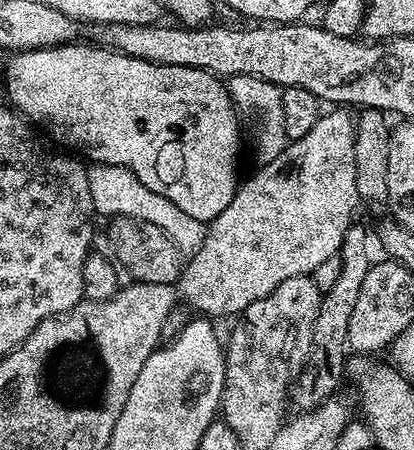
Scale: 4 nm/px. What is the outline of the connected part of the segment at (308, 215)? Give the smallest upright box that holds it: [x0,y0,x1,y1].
[175,111,359,318]

